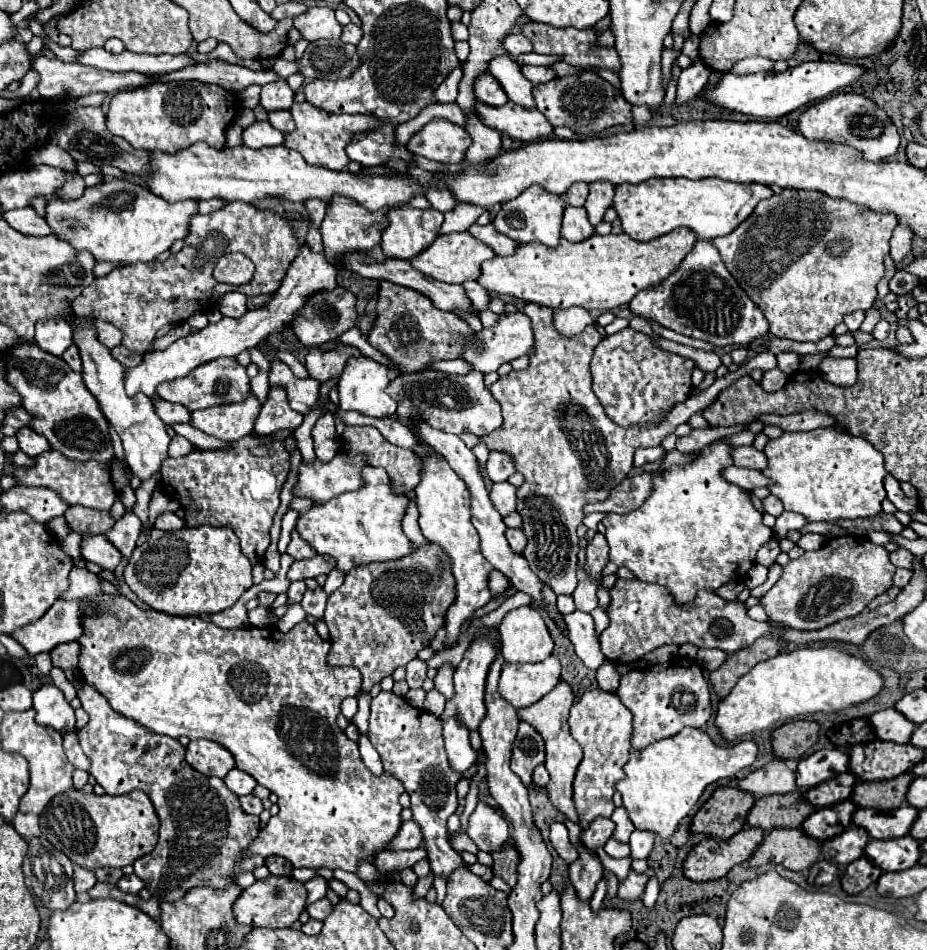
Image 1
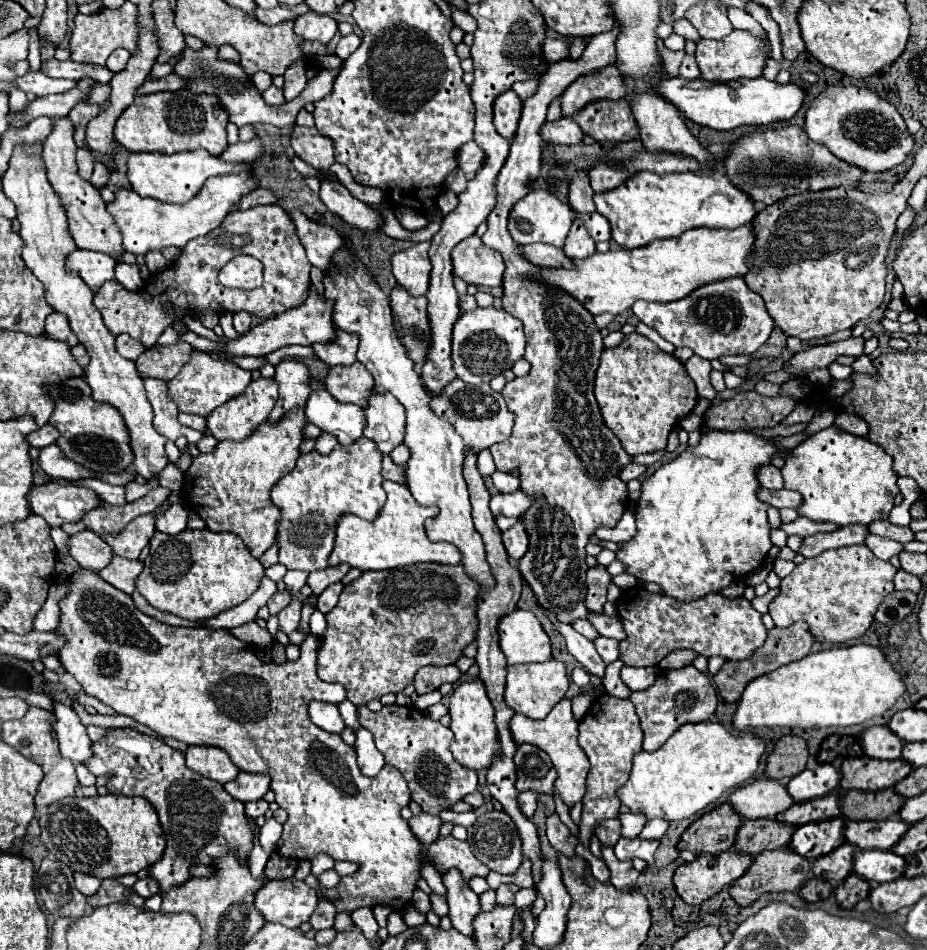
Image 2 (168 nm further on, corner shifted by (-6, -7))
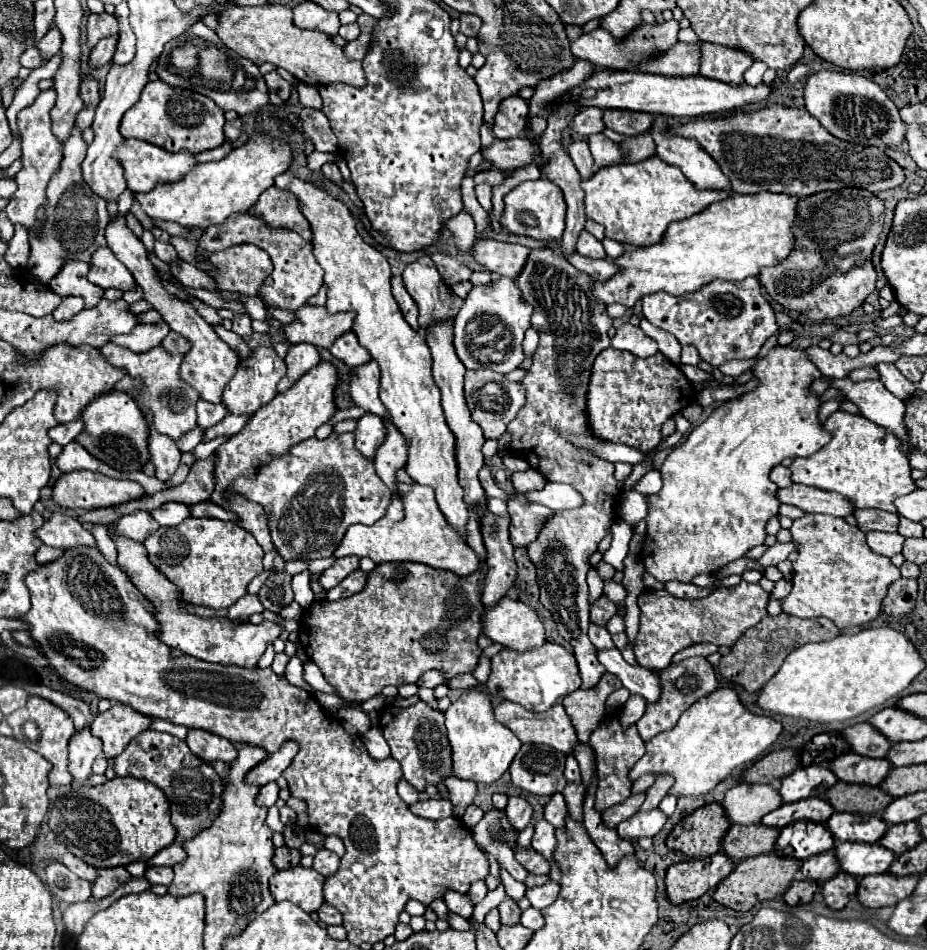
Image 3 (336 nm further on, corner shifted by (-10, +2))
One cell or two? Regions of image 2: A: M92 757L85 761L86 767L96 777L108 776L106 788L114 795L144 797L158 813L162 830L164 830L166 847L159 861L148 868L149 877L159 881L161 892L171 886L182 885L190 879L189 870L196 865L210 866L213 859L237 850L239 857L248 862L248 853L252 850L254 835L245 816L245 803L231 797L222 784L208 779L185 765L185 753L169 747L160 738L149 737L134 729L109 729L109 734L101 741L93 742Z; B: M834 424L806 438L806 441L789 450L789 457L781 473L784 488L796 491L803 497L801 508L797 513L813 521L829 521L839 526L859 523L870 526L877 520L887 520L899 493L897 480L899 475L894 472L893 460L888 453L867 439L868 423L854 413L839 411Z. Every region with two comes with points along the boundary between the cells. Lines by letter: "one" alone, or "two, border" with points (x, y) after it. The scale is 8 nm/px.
A: one
B: two, border (833, 425), (853, 434), (866, 436)

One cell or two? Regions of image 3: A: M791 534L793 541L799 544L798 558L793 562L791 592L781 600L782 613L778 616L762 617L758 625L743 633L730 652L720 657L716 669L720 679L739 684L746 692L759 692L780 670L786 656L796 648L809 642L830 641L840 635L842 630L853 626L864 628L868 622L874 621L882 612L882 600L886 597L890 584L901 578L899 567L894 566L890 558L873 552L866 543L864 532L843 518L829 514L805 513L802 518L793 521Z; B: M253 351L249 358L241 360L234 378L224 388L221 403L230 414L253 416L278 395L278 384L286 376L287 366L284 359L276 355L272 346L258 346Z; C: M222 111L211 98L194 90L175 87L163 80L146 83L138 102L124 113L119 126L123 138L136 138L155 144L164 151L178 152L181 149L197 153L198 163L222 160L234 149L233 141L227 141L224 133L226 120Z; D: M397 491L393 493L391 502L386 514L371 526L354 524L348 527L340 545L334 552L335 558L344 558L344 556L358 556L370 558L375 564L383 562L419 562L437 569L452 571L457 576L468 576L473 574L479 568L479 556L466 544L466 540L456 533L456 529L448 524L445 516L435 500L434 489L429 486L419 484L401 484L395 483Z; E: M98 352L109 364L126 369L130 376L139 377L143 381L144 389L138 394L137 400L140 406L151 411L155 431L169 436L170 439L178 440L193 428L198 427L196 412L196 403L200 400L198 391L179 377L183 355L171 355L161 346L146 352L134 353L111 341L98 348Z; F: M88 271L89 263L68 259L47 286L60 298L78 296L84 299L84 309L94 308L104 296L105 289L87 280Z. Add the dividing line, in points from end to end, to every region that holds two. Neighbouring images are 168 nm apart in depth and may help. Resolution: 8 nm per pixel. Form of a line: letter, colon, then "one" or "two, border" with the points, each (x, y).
A: two, border (782, 613), (802, 618), (827, 617), (840, 631)
B: one
C: two, border (227, 141), (224, 141), (218, 147), (197, 153)
D: one
E: one
F: one

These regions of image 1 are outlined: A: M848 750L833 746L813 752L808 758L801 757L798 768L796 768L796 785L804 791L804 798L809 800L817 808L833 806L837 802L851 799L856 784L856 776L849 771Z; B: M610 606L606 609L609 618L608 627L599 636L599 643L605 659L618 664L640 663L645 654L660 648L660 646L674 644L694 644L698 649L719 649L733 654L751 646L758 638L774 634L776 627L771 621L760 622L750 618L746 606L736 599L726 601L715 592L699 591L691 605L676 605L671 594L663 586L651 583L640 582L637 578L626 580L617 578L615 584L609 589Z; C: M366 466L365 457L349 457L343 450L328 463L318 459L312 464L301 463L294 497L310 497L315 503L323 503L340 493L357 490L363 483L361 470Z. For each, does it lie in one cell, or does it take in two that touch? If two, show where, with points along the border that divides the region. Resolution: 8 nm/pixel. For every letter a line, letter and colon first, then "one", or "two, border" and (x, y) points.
A: two, border (848, 771), (838, 773), (804, 791)
B: one
C: one

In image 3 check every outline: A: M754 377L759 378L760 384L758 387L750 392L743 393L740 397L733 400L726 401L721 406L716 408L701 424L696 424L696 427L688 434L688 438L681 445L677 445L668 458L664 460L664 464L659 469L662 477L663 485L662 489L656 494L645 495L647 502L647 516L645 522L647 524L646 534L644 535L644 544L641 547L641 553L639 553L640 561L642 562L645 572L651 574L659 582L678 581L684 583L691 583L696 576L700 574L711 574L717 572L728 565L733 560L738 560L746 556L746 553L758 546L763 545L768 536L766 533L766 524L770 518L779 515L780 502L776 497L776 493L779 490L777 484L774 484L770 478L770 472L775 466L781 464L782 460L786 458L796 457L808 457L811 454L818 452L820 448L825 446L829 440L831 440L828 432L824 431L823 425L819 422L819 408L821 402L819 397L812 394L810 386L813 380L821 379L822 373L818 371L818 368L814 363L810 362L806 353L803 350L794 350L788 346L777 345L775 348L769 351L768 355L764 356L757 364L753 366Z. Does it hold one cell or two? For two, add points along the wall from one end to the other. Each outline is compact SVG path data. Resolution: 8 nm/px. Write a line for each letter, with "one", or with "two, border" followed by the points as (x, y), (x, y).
A: one

